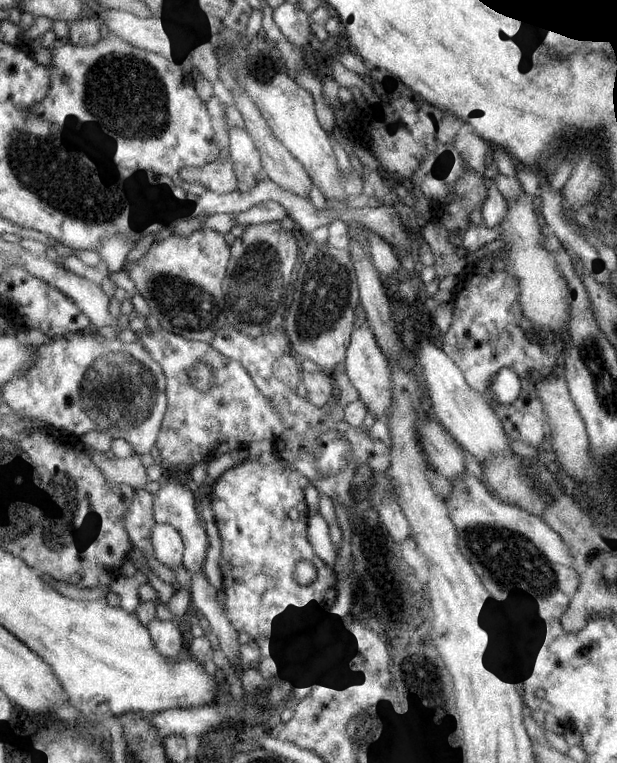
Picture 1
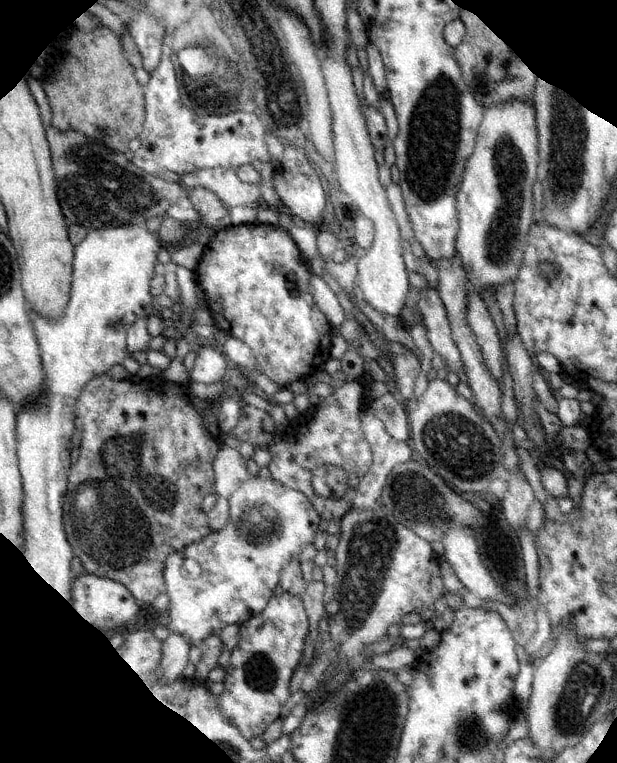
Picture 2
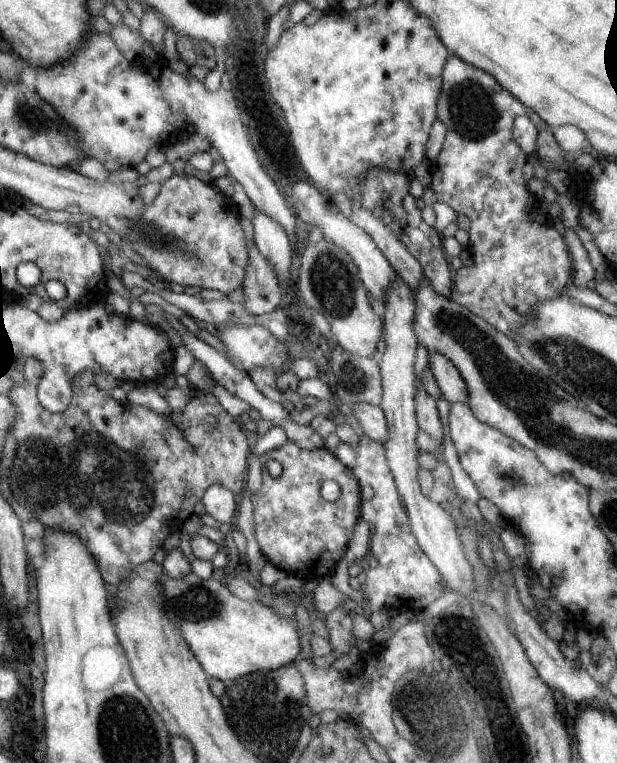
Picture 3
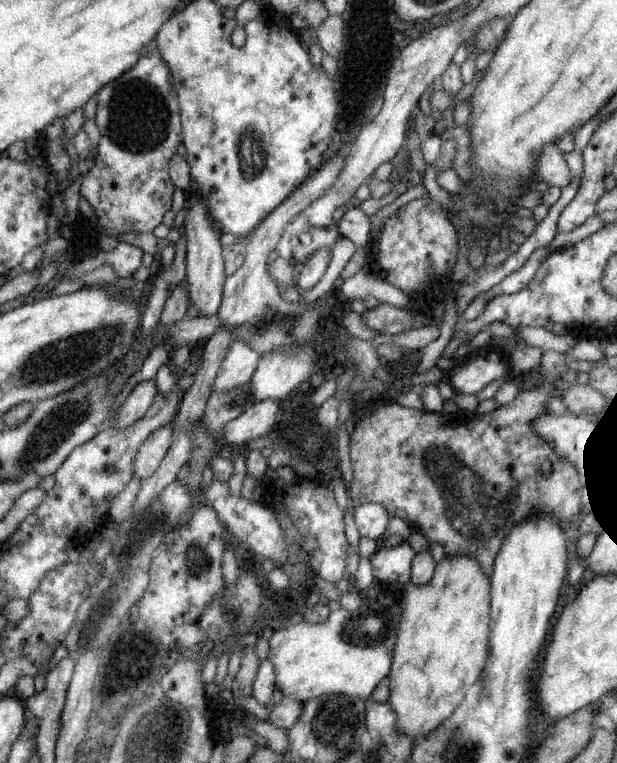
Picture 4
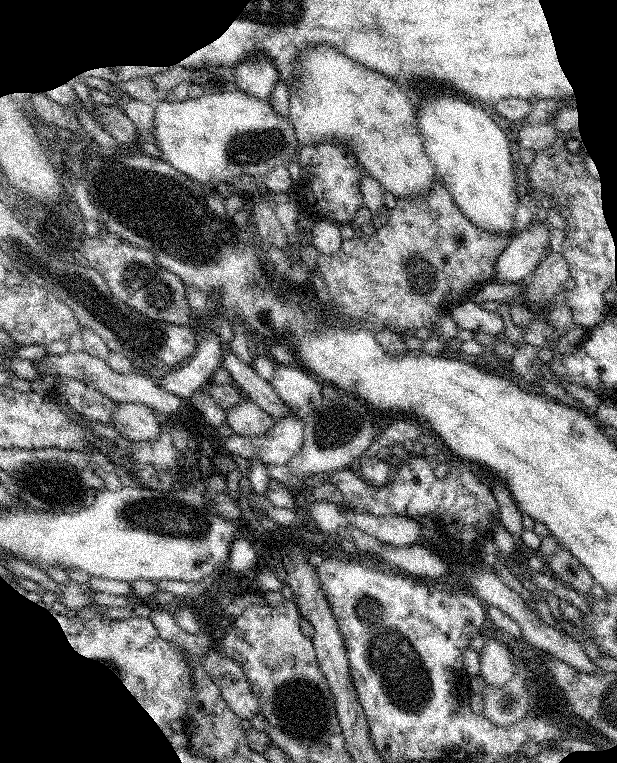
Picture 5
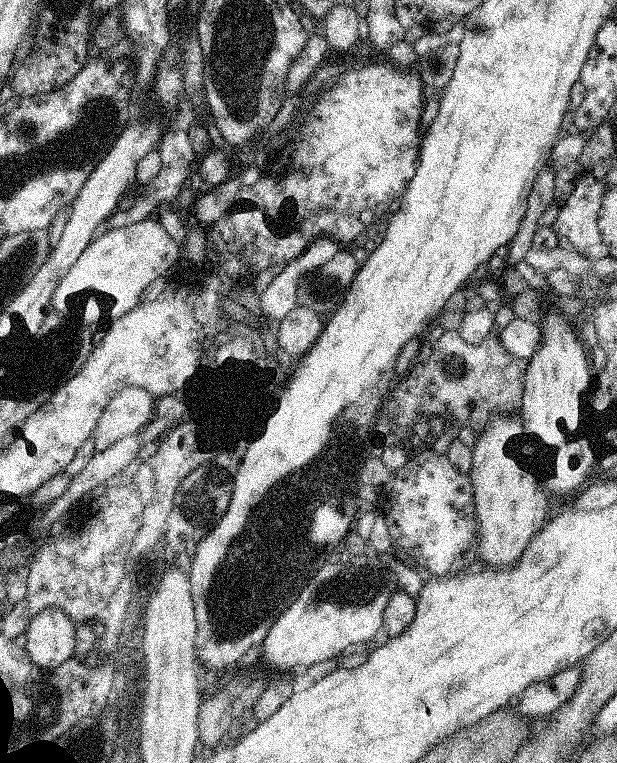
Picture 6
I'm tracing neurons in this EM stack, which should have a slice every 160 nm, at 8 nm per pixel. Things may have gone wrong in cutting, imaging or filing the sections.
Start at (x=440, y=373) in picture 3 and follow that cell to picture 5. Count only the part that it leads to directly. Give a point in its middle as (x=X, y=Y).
(x=137, y=421)

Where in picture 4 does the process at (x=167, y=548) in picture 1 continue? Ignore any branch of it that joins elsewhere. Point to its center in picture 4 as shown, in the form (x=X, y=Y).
(x=370, y=520)

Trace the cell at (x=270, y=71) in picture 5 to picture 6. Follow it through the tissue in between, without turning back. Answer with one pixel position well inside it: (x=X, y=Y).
(x=399, y=612)

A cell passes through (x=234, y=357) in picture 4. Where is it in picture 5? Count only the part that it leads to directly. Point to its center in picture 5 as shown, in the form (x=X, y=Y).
(x=247, y=417)

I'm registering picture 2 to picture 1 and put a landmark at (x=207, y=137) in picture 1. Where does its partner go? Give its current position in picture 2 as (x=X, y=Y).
(x=502, y=651)

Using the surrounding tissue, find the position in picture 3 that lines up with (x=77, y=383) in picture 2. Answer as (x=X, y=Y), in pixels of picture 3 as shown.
(x=113, y=586)

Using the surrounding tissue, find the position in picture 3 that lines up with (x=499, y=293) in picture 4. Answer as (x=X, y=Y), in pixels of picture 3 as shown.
(x=101, y=268)

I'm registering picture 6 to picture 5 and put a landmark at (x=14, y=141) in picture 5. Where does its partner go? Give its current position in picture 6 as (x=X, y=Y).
(x=164, y=696)

